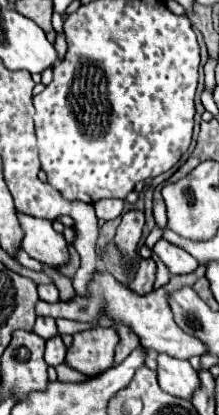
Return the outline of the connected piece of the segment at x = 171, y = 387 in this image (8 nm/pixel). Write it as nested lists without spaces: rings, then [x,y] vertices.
[[[157,355],[157,379],[159,387],[175,397],[191,399],[193,391],[199,387],[197,371],[189,361],[169,359],[169,355]]]

